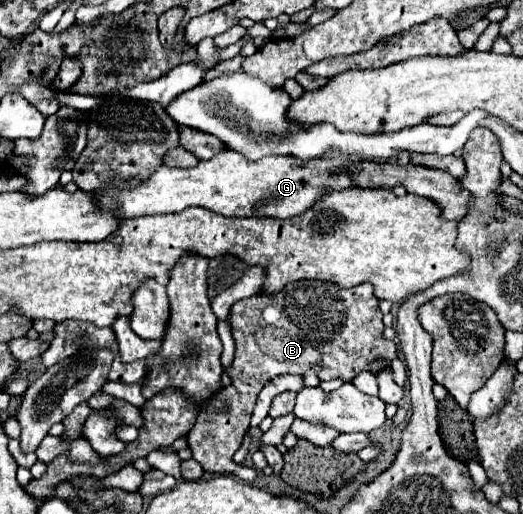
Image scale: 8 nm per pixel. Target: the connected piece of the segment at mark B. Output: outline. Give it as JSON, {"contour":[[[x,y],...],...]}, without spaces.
{"contour":[[[295,281],[287,283],[279,293],[259,293],[247,299],[237,301],[231,307],[231,329],[235,339],[235,359],[225,369],[225,373],[231,377],[231,385],[225,387],[225,391],[219,391],[215,395],[219,401],[227,403],[227,409],[219,411],[217,407],[207,405],[199,411],[197,423],[187,435],[189,449],[193,451],[193,459],[201,463],[201,467],[207,473],[228,473],[238,478],[252,482],[257,477],[257,471],[246,466],[239,466],[233,461],[233,453],[239,449],[245,431],[250,428],[250,419],[253,413],[253,405],[257,401],[259,391],[277,375],[295,373],[303,375],[313,367],[313,363],[321,363],[319,379],[343,379],[353,381],[363,369],[371,373],[379,373],[381,369],[387,369],[391,361],[397,357],[397,345],[383,337],[383,313],[379,311],[379,301],[373,295],[371,283],[363,283],[351,289],[341,289],[333,283],[323,281]]]}

